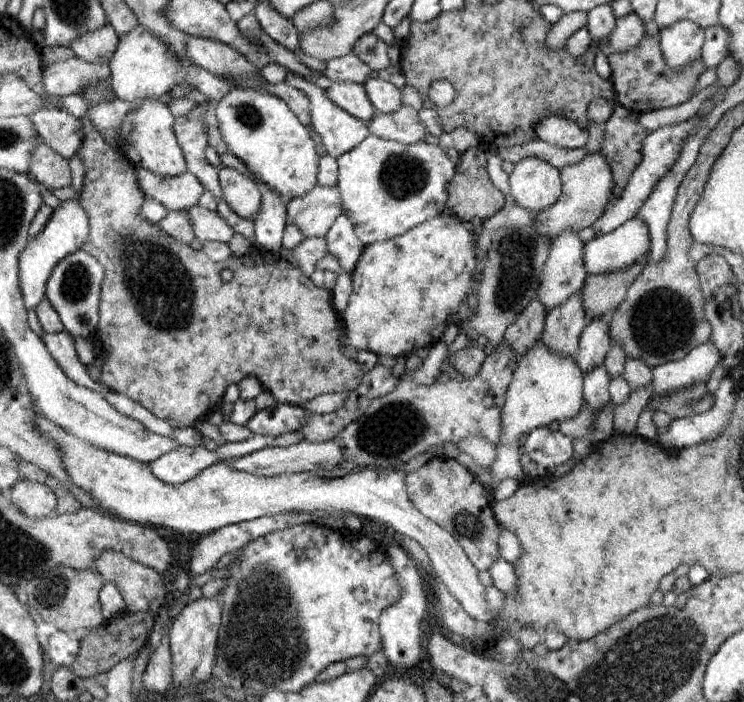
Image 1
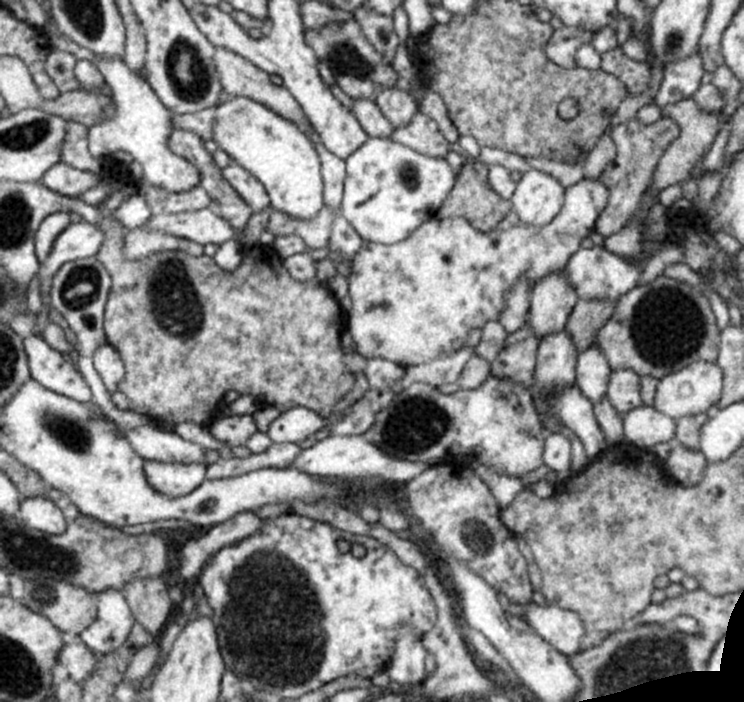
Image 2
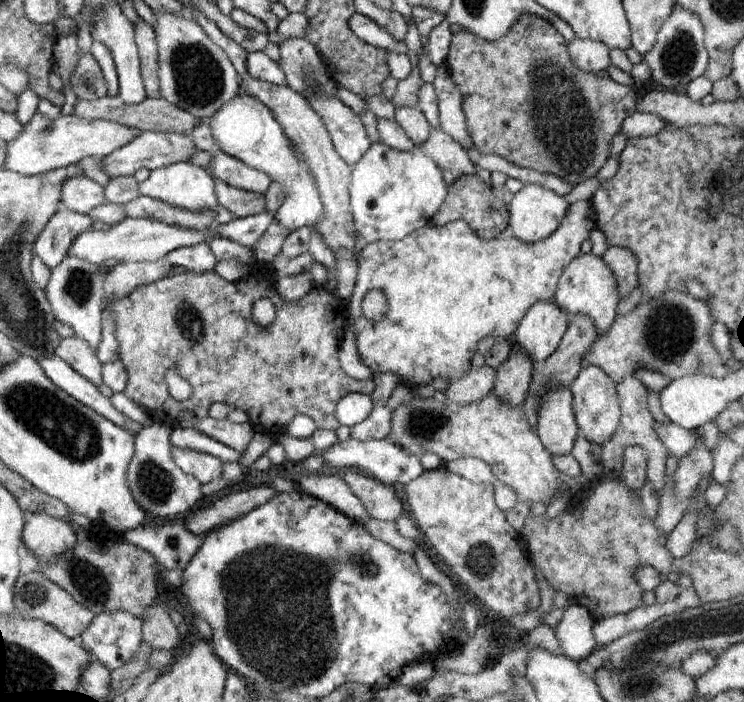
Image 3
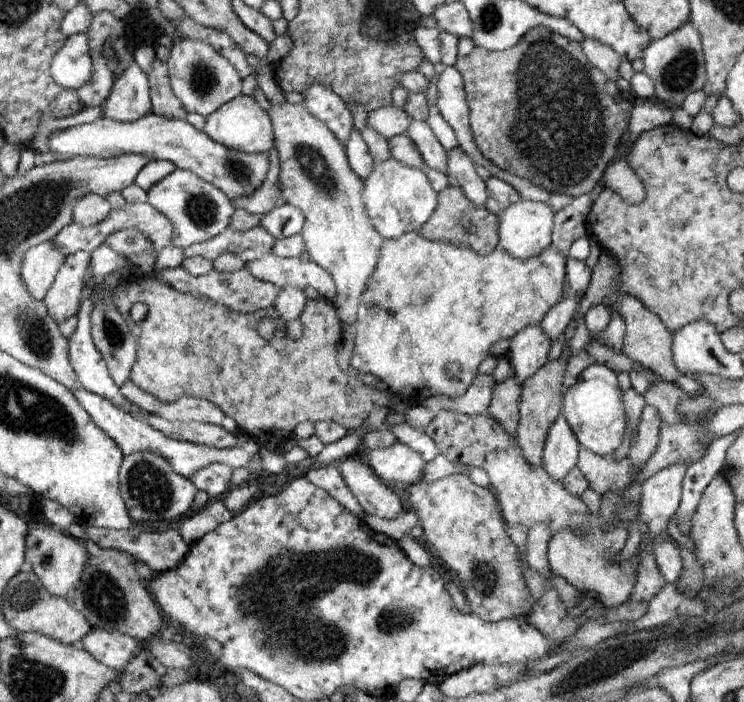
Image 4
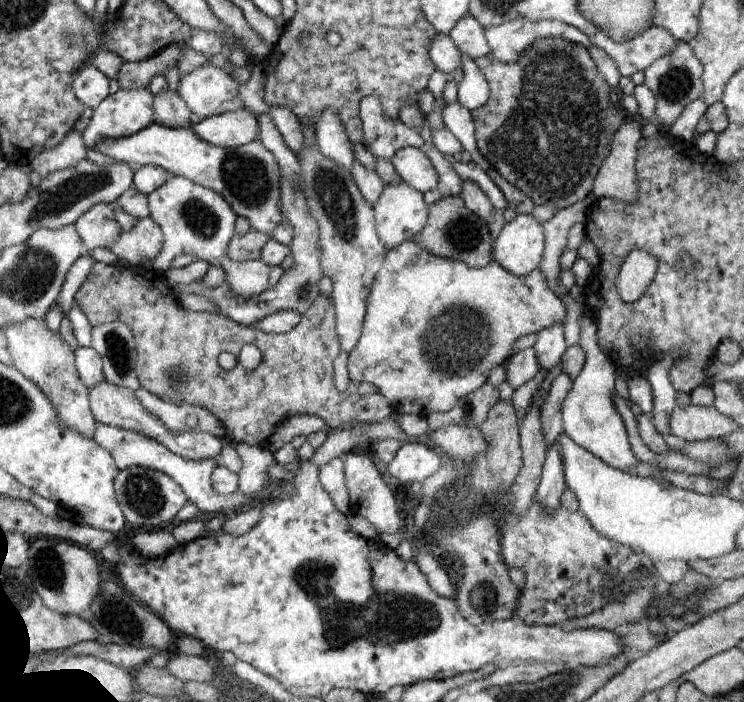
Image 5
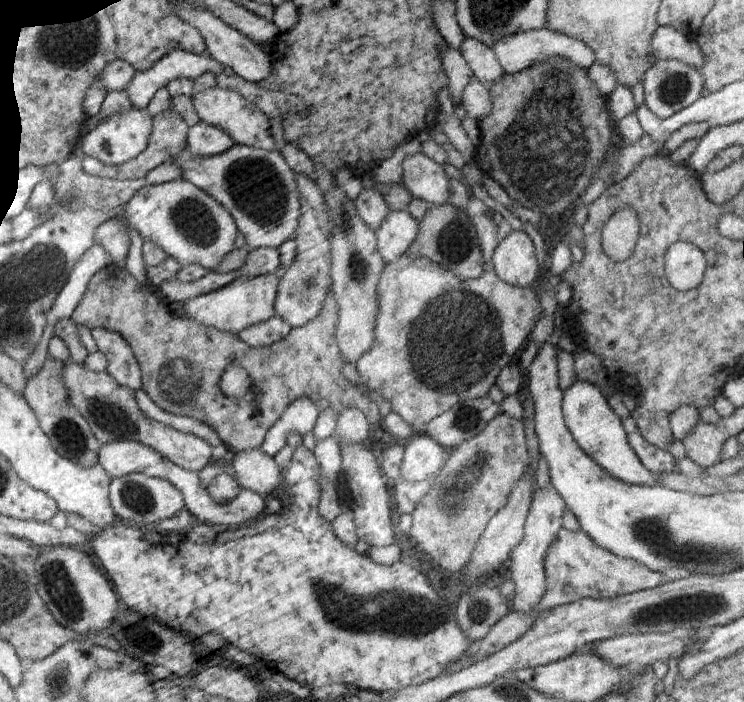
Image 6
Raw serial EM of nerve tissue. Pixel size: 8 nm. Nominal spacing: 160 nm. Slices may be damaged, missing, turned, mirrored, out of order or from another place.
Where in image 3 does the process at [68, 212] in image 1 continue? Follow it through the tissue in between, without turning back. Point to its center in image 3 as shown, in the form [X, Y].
[134, 240]

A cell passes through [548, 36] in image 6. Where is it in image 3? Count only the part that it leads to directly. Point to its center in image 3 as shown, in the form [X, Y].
[484, 6]

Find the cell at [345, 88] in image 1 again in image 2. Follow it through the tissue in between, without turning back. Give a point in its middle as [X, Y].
[369, 115]

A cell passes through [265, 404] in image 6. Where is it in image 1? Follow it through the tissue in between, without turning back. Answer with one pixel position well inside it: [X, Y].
[173, 335]

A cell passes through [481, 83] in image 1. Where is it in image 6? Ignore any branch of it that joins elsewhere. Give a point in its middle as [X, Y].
[549, 128]

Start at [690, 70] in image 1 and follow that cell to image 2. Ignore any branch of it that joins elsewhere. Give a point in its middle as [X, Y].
[636, 76]

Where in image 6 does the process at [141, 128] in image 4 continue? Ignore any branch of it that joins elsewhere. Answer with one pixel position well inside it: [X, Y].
[258, 187]

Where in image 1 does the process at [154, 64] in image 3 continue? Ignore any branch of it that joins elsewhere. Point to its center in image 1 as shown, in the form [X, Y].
[122, 19]

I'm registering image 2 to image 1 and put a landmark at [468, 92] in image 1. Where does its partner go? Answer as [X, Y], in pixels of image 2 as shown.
[468, 92]

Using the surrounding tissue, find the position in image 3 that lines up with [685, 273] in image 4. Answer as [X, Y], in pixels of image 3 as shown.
[685, 273]

